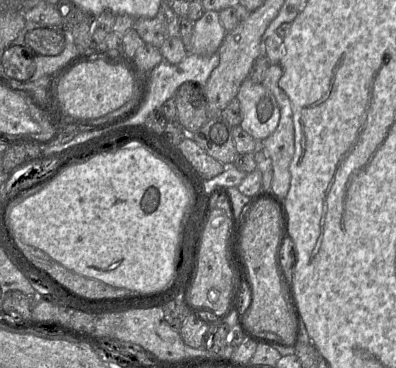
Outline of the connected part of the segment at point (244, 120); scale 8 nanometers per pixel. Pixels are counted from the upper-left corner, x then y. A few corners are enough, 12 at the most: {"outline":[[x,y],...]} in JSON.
{"outline":[[246,78],[236,95],[240,126],[257,142],[276,129],[273,94]]}

